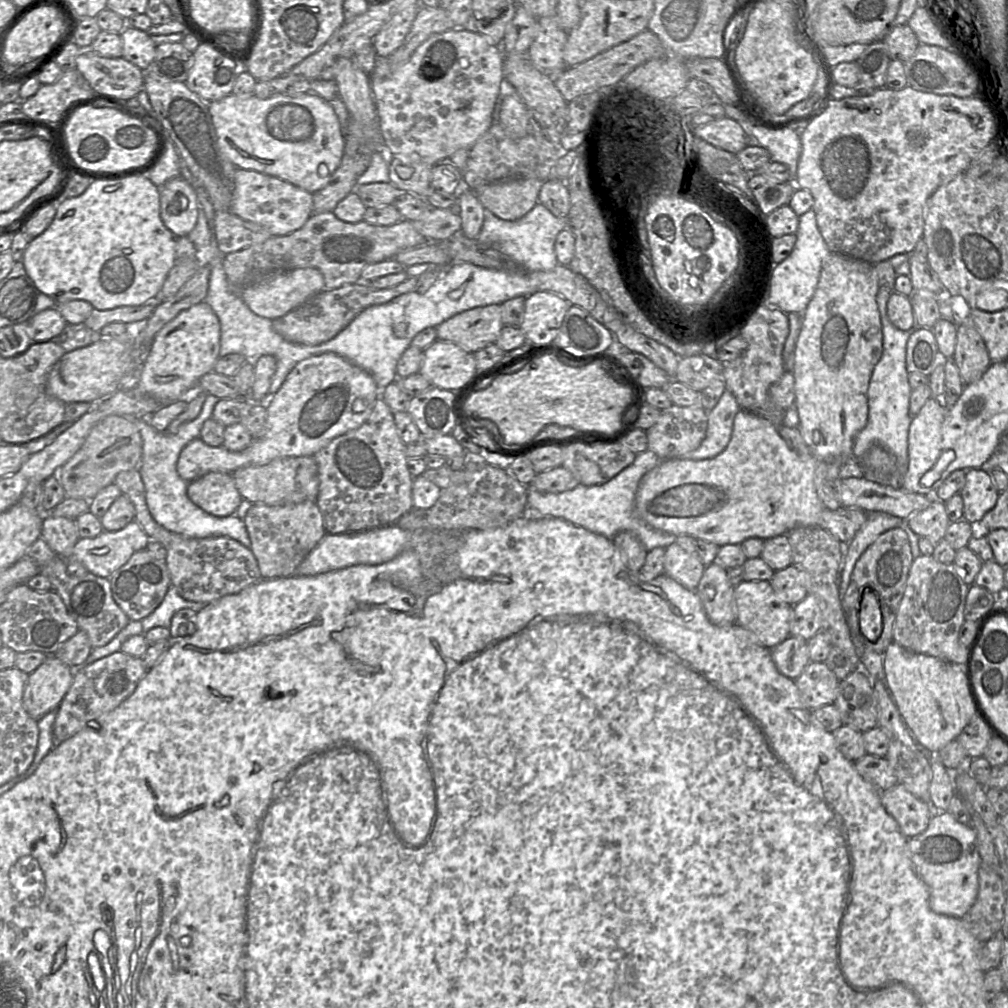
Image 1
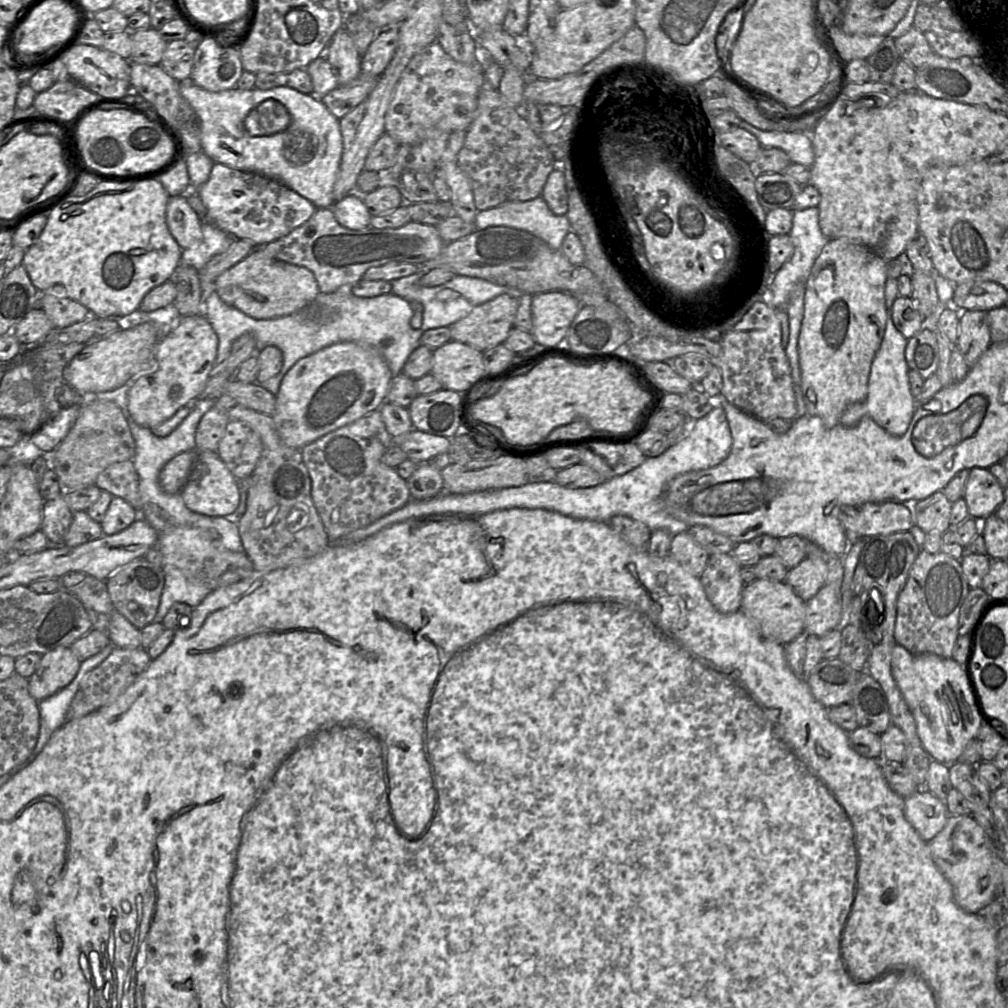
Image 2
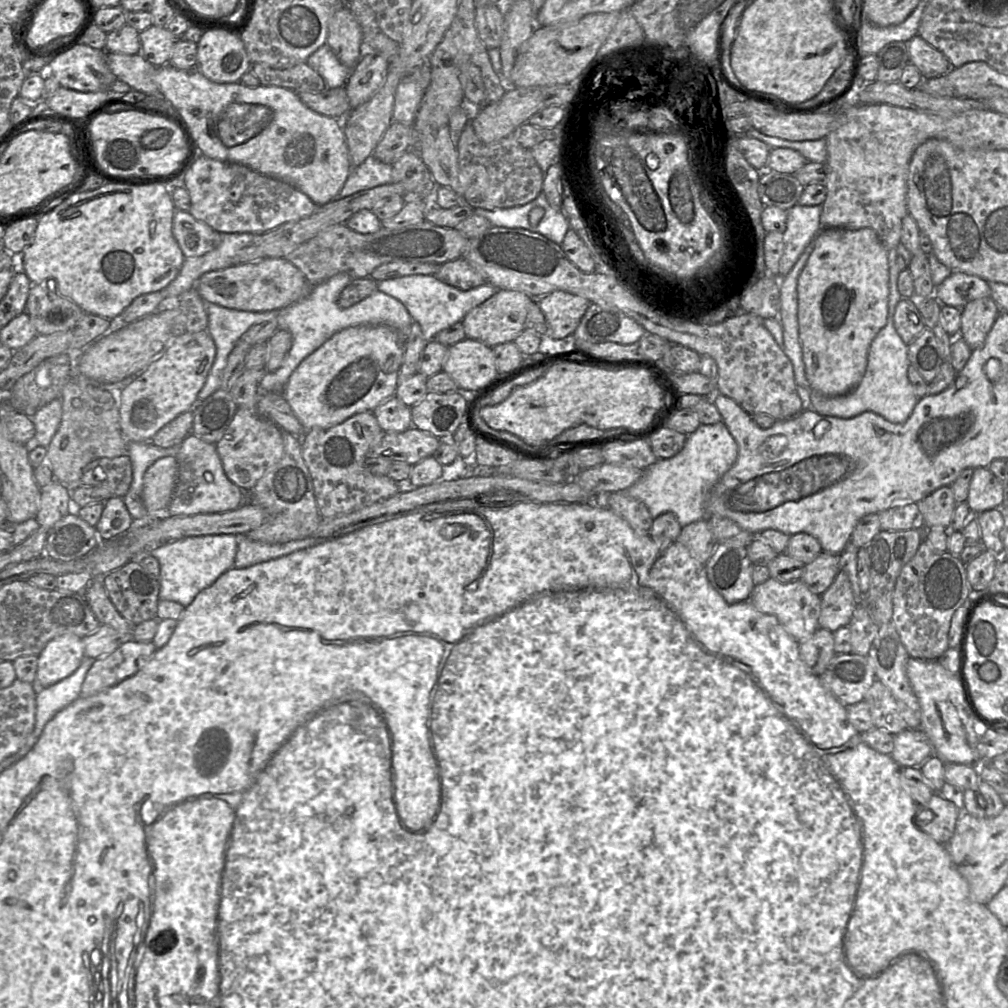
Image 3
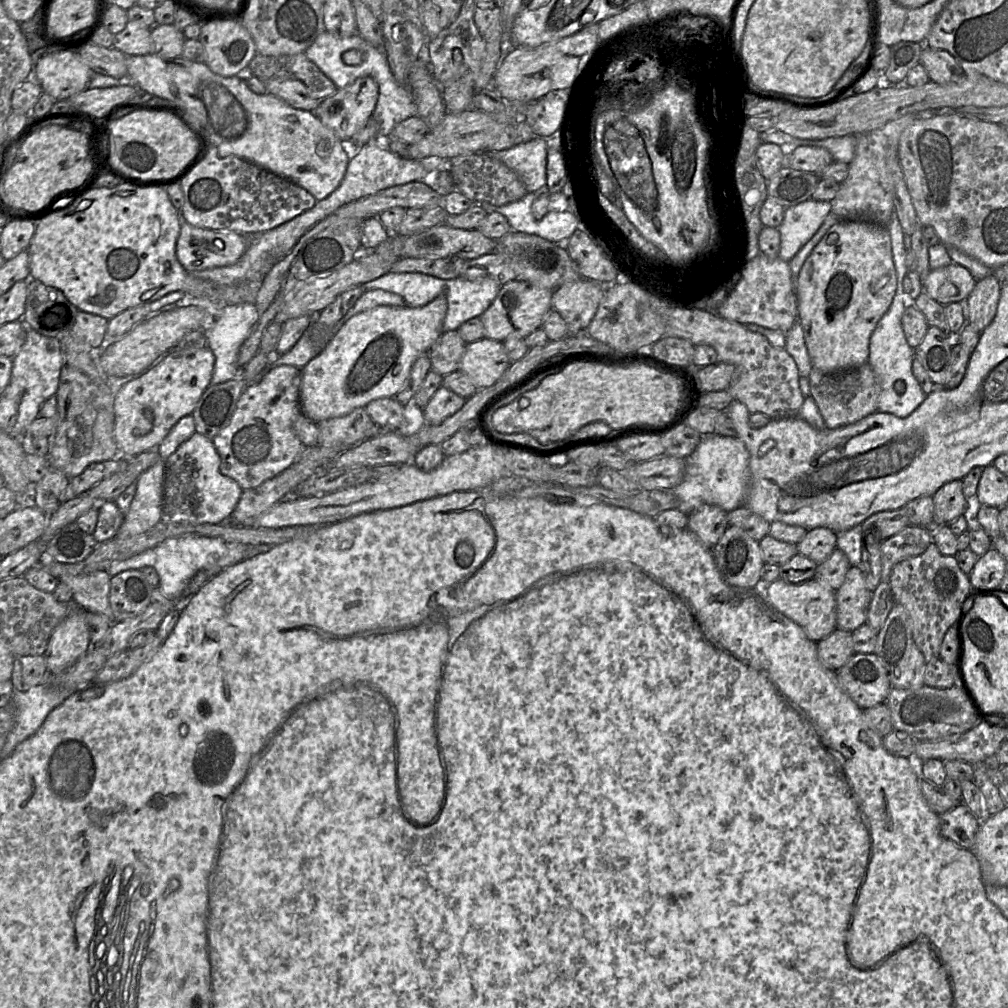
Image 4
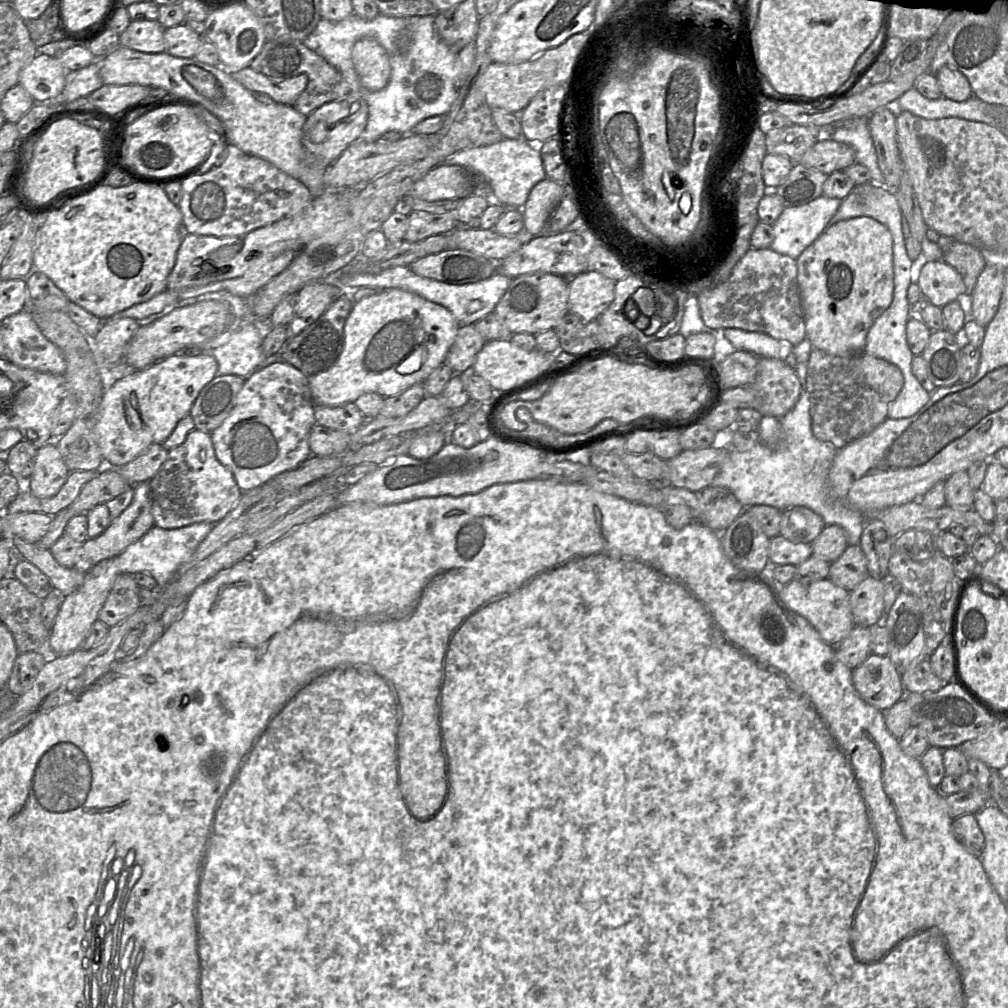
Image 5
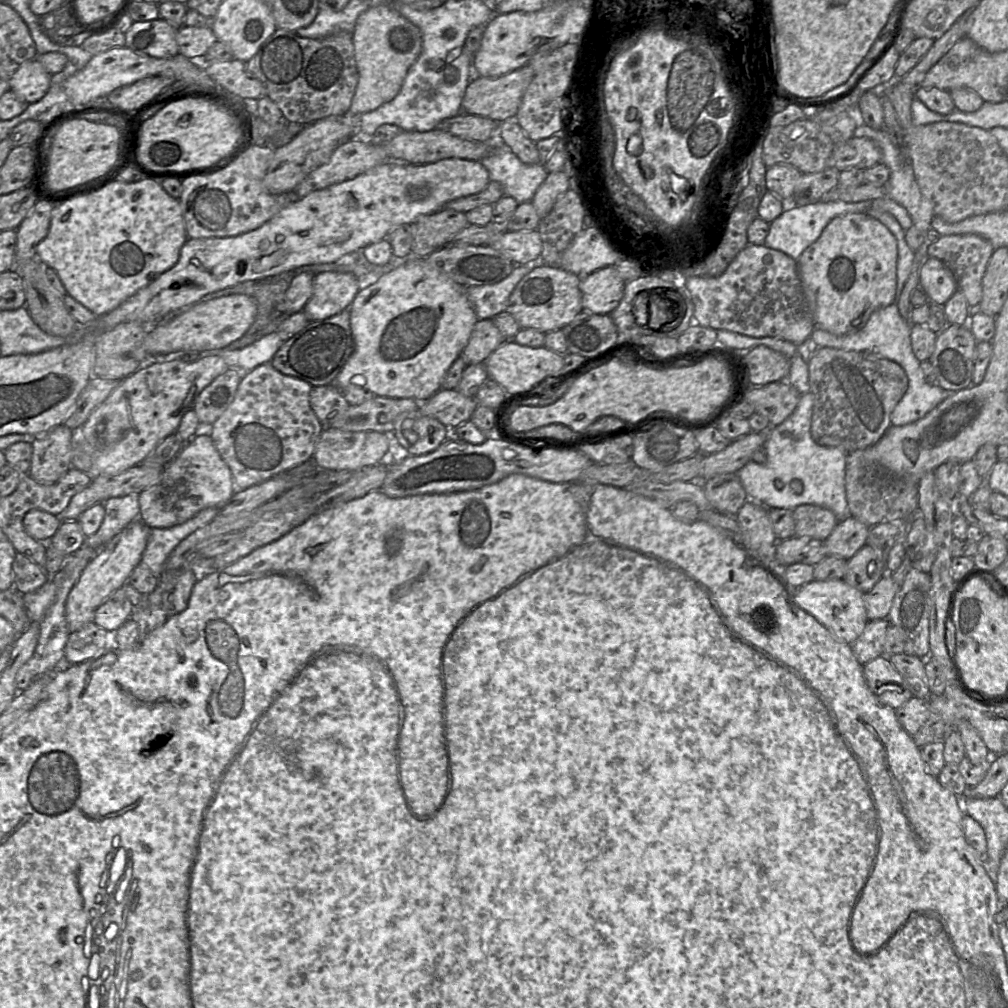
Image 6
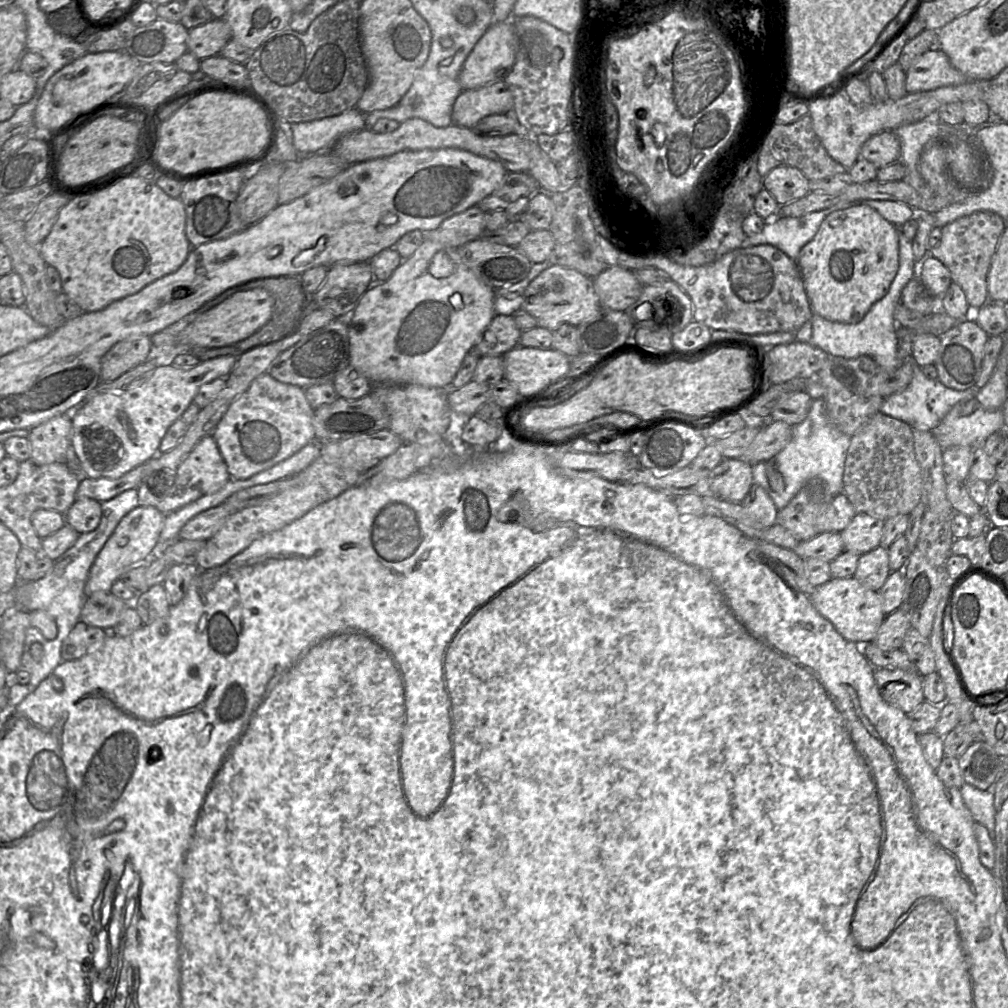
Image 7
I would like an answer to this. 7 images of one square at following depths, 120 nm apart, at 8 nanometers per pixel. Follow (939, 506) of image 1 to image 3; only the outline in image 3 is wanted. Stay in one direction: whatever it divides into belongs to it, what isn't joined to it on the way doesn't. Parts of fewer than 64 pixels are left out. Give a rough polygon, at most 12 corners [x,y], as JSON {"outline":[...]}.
{"outline":[[950,486],[917,503],[926,528],[950,530],[957,503]]}

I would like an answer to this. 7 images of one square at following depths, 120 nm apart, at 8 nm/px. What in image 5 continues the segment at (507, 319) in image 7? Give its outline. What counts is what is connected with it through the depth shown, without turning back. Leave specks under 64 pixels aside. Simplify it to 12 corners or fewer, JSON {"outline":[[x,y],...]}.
{"outline":[[473,324],[460,327],[443,364],[472,371],[486,342]]}

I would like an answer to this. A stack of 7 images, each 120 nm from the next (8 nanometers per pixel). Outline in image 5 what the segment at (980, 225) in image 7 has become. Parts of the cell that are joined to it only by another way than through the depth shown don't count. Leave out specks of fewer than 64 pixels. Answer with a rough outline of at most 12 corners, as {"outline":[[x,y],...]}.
{"outline":[[955,241],[942,259],[960,273],[970,296],[987,265],[980,250]]}

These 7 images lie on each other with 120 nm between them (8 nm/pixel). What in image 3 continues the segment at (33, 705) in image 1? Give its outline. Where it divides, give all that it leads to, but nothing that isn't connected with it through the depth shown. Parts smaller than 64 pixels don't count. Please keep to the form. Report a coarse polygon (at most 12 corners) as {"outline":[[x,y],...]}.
{"outline":[[64,634],[38,656],[35,683],[54,685],[84,659],[82,638]]}

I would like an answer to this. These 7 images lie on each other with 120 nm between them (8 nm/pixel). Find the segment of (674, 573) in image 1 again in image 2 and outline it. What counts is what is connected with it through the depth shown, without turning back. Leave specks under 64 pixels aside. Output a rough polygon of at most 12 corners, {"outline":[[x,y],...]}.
{"outline":[[687,531],[669,556],[700,579],[710,554]]}

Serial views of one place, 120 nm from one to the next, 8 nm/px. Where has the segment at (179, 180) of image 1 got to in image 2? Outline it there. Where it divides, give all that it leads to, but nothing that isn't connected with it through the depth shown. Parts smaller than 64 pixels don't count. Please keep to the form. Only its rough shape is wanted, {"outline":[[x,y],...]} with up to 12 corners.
{"outline":[[183,194],[169,198],[166,224],[182,250],[202,239],[200,217]]}

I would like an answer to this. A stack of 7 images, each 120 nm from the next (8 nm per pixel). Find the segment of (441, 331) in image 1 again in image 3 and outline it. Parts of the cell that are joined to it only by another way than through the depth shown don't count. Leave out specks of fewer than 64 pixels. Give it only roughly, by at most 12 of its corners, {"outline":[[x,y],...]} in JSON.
{"outline":[[498,289],[462,320],[491,348],[525,329],[531,300]]}

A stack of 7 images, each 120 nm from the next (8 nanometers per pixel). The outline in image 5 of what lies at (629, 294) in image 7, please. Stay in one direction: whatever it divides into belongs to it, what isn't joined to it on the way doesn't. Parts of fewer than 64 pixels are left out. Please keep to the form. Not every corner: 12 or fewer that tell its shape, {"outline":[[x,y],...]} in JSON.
{"outline":[[597,271],[568,279],[569,312],[597,320],[616,282]]}

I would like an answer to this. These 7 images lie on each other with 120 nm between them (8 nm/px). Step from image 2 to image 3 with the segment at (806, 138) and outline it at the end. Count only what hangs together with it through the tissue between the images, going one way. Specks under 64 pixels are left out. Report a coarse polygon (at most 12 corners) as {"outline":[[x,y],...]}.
{"outline":[[755,128],[745,136],[772,148],[796,150],[810,162],[825,163],[825,138],[789,141],[767,136]]}

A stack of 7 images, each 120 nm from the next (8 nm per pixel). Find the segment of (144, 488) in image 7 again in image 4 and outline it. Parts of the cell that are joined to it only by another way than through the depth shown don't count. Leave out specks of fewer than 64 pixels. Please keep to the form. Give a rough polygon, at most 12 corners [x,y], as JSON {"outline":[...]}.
{"outline":[[195,432],[166,460],[161,521],[229,522],[243,489]]}

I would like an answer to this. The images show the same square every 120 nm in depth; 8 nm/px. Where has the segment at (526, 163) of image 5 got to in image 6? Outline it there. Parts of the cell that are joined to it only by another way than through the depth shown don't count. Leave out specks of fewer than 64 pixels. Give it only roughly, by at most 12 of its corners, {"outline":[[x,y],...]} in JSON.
{"outline":[[506,147],[480,160],[491,181],[519,204],[548,176]]}

